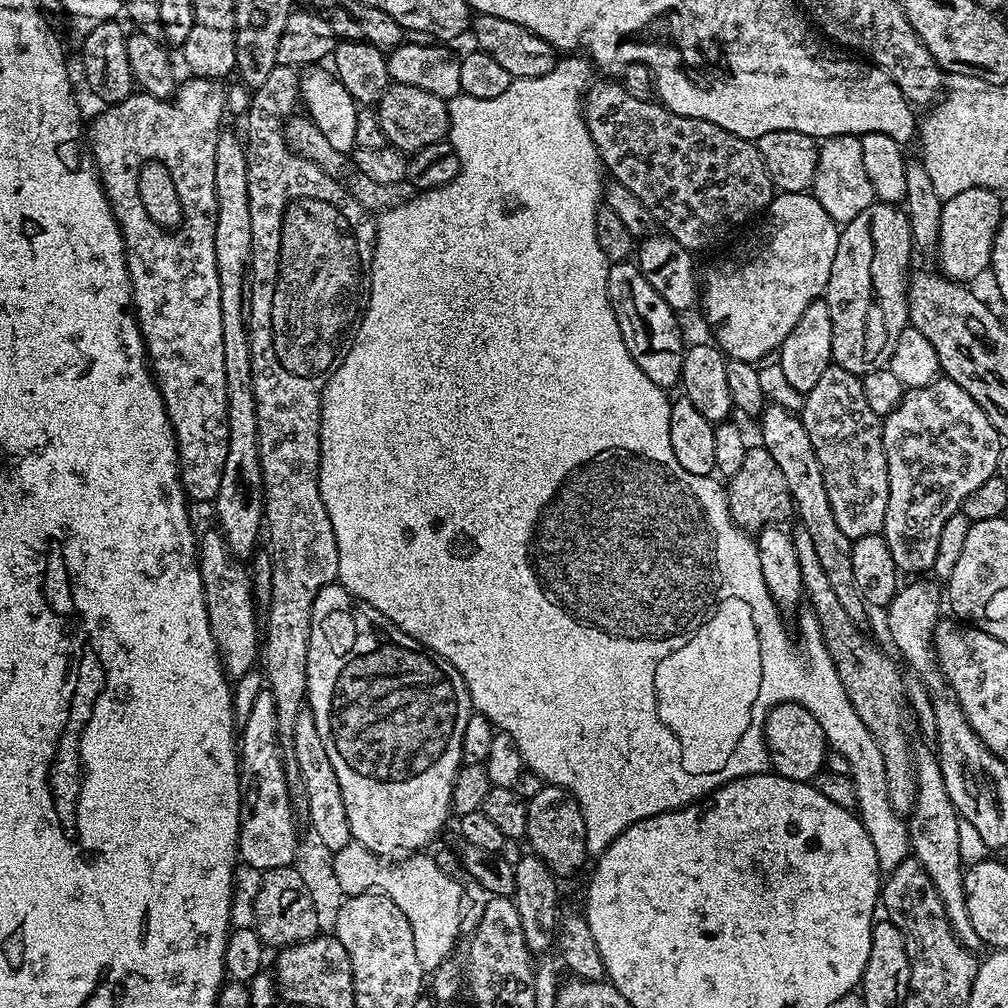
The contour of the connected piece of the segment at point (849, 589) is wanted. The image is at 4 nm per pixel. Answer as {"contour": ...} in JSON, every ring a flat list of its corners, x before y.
{"contour":[[769,403,758,417,760,423,759,443,778,462,778,470,786,477,786,486,792,495,795,515,800,515,799,525,807,530,814,542,814,551,818,554,818,562,822,566,826,579,838,602,842,602,846,614,858,625,865,623,869,609,861,598,858,585,854,582,851,548,853,541,842,534,838,522,834,522,834,510,830,510,830,497,826,494,826,482,822,478,822,466,818,466,818,454,814,454,814,446,810,446,810,434,806,434,806,426,795,411,787,412,780,404]]}

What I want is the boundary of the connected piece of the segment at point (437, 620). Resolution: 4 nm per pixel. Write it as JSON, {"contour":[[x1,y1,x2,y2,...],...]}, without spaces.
{"contour":[[568,54,568,55,565,55,565,56,564,56,564,57,563,57,563,59,561,59,561,60,560,60,560,61,559,61,559,63,557,63,557,66,556,66,556,68,555,68,555,69,554,69,554,70,550,70,550,74,542,74,542,75,541,75,541,76,539,76,539,77,538,77,538,78,516,78,516,79,513,79,513,82,512,82,512,85,510,85,510,87,508,87,508,88,507,88,507,89,506,89,506,91,505,91,505,92,504,92,504,93,502,93,502,94,498,94,498,98,470,98,470,97,469,97,469,96,465,96,465,95,463,95,463,94,461,94,461,95,459,95,459,96,454,96,454,97,452,97,452,99,451,99,451,100,449,100,449,101,447,101,447,105,448,105,448,134,447,134,447,137,446,137,446,140,447,140,447,141,448,141,448,142,449,142,449,143,450,143,450,144,451,144,451,146,452,146,452,148,453,148,453,150,454,150,454,151,455,151,455,152,456,152,456,154,457,154,457,158,459,158,459,160,460,160,460,172,459,172,459,173,458,173,458,174,457,174,457,176,456,176,456,177,454,177,454,179,453,179,453,180,451,180,451,181,449,181,449,183,448,183,448,184,444,184,444,185,440,185,440,186,438,186,438,187,437,187,437,188,428,188,428,189,426,189,426,190,424,190,424,191,421,191,421,190,420,190,420,191,417,191,417,194,416,194,416,197,415,197,415,198,413,198,413,199,412,199,412,200,411,200,411,201,410,201,410,202,406,202,406,203,405,203,405,204,403,204,403,205,402,205,402,206,394,206,394,210,386,210,386,211,385,211,385,212,382,212,382,213,379,213,379,216,378,216,378,219,377,219,377,220,376,220,376,248,375,248,375,249,374,249,374,250,373,250,373,252,372,252,372,285,371,285,371,286,370,286,370,294,369,294,369,295,368,295,368,308,367,308,367,310,366,310,366,311,364,311,364,317,363,317,363,318,362,318,362,322,361,322,361,323,360,323,360,329,359,329,359,330,358,330,358,334,357,334,357,335,356,335,356,337,355,337,355,338,354,338,354,342,353,342,353,343,352,343,352,345,351,345,351,346,350,346,350,350,349,350,349,351,348,351,348,353,347,353,347,354,346,354,346,358,345,358,345,359,344,359,344,361,343,361,343,362,342,362,342,366,338,366,338,370,334,370,334,374,333,374,333,375,332,375,332,377,331,377,331,378,330,378,330,382,326,382,326,386,325,386,325,387,324,387,324,401,323,401,323,402,322,402,322,406,321,406,321,407,320,407,320,493,321,493,321,494,322,494,322,502,323,502,323,503,324,503,324,505,325,505,325,506,326,506,326,514,330,514,330,522,331,522,331,523,332,523,332,525,333,525,333,526,334,526,334,538,335,538,335,539,336,539,336,541,337,541,337,542,338,542,338,580,339,580,339,583,341,583,341,584,343,584,343,586,344,586,344,588,345,588,345,589,346,589,346,591,348,591,348,592,349,592,349,593,350,593,350,594,354,594,354,595,355,595,355,596,357,596,357,597,358,597,358,599,359,599,359,600,364,600,364,601,366,601,366,602,367,602,367,604,369,604,369,605,370,605,370,606,374,606,374,610,378,610,378,611,379,611,379,612,380,612,380,613,381,613,381,614,383,614,383,616,384,616,384,617,386,617,386,619,387,619,387,620,388,620,388,621,390,621,390,622,391,622,391,623,392,623,392,624,393,624,393,625,394,625,394,626,398,626,398,630,402,630,402,631,403,631,403,632,405,632,405,633,406,633,406,634,410,634,410,638,414,638,414,639,415,639,415,640,416,640,416,641,417,641,417,642,419,642,419,643,420,643,420,644,421,644,421,645,422,645,422,646,426,646,426,647,427,647,427,648,428,648,428,649,429,649,429,650,431,650,431,651,432,651,432,652,433,652,433,653,434,653,434,654,438,654,438,655,439,655,439,656,441,656,441,657,442,657,442,658,446,658,446,662,450,662,450,666,454,666,454,670,458,670,458,674,462,674,462,682,466,682,466,690,467,690,467,691,468,691,468,693,469,693,469,694,470,694,470,698,471,698,471,699,472,699,472,707,473,707,473,709,475,709,475,711,476,711,476,712,477,712,477,713,480,713,480,714,482,714,482,715,484,715,484,716,485,716,485,717,486,717,486,718,487,718,487,719,488,719,488,720,489,720,489,722,490,722,490,723,491,723,491,724,492,724,492,727,493,727,493,729,496,729,496,730,499,730,499,731,502,731,502,732,505,732,505,733,506,733,506,734,510,734,510,738,514,738,514,742,515,742,515,743,516,743,516,745,517,745,517,746,518,746,518,750,519,750,519,751,520,751,520,753,521,753,521,754,522,754,522,758,523,758,523,759,524,759,524,766,525,766,525,769,527,769,527,771,528,771,528,772,529,772,529,773,531,773,531,772,533,772,533,774,534,774,534,775,536,775,536,776,541,776,541,778,542,778,542,779,544,779,544,781,543,781,543,783,544,783,544,784,545,784,545,785,548,785,548,786,551,786,551,787,553,787,553,788,565,788,565,789,566,789,566,791,568,791,568,793,570,793,570,795,572,795,572,797,573,797,573,798,575,798,575,799,576,799,576,800,577,800,577,802,578,802,578,803,580,803,580,809,581,809,581,810,582,810,582,818,583,818,583,819,584,819,584,821,585,821,585,822,586,822,586,846,587,846,587,847,588,847,588,850,589,850,589,853,592,853,592,854,599,854,599,853,602,853,602,852,604,852,604,851,606,851,606,850,607,850,607,849,608,849,608,847,609,847,609,846,610,846,610,842,614,842,614,838,618,838,618,834,622,834,622,833,623,833,623,832,625,832,625,830,627,830,627,828,629,828,629,827,630,827,630,826,634,826,634,822,642,822,642,821,643,821,643,820,645,820,645,819,646,819,646,818,654,818,654,817,655,817,655,816,657,816,657,815,658,815,658,814,662,814,662,813,663,813,663,812,673,812,673,811,674,811,674,810,678,810,678,809,679,809,679,808,685,808,685,806,687,806,687,805,688,805,688,804,694,804,694,803,697,803,697,802,700,802,700,801,703,801,703,799,704,799,704,797,705,797,705,796,707,796,707,795,708,795,708,793,709,793,709,792,712,792,712,791,713,791,713,790,714,790,714,789,716,789,716,788,720,788,720,787,721,787,721,786,722,786,722,785,724,785,724,784,725,784,725,783,726,783,726,782,730,782,730,781,731,781,731,780,737,780,737,779,738,779,738,778,742,778,742,777,743,777,743,776,753,776,753,775,754,775,754,774,758,774,758,773,759,773,759,772,766,772,766,771,769,771,769,768,770,768,770,761,769,761,769,759,768,759,768,748,767,748,767,747,766,747,766,745,764,745,764,723,765,723,765,722,766,722,766,718,767,718,767,717,768,717,768,715,769,715,769,714,770,714,770,710,771,710,771,709,772,709,772,708,773,708,773,707,774,707,774,706,778,706,778,705,779,705,779,704,785,704,785,703,786,703,786,702,794,702,794,703,795,703,795,704,800,704,800,705,801,705,801,706,803,706,803,708,805,708,805,709,806,709,806,710,810,710,810,714,814,714,814,718,818,718,818,726,822,726,822,730,823,730,823,731,824,731,824,733,825,733,825,734,826,734,826,738,827,738,827,739,828,739,828,742,829,742,829,745,830,745,830,748,831,748,831,751,833,751,833,752,840,752,840,753,841,753,841,754,843,754,843,755,844,755,844,756,845,756,845,757,846,757,846,762,850,762,850,766,851,766,851,767,852,767,852,775,851,775,851,778,852,778,852,780,853,780,853,782,854,782,854,783,855,783,855,784,856,784,856,802,857,802,857,805,858,805,858,815,859,815,859,817,860,817,860,819,861,819,861,820,863,820,863,821,864,821,864,828,865,828,865,829,866,829,866,831,868,831,868,833,869,833,869,834,870,834,870,838,871,838,871,839,872,839,872,840,873,840,873,841,874,841,874,843,875,843,875,844,876,844,876,853,877,853,877,854,878,854,878,866,879,866,879,867,880,867,880,871,881,871,881,873,884,873,884,874,891,874,891,872,892,872,892,871,893,871,893,870,895,870,895,868,896,868,896,867,897,867,897,866,899,866,899,864,901,864,901,862,903,862,903,860,907,860,907,859,909,859,909,856,910,856,910,845,909,845,909,843,908,843,908,829,907,829,907,827,906,827,906,824,905,824,905,821,904,821,904,820,903,820,903,819,901,819,901,817,899,817,899,816,897,816,897,815,896,815,896,812,895,812,895,811,894,811,894,810,893,810,893,808,892,808,892,807,891,807,891,806,890,806,890,798,889,798,889,797,888,797,888,795,887,795,887,794,886,794,886,766,885,766,885,765,884,765,884,763,883,763,883,762,882,762,882,750,881,750,881,749,880,749,880,747,879,747,879,746,878,746,878,742,874,742,874,738,873,738,873,737,872,737,872,735,871,735,871,734,870,734,870,730,866,730,866,726,862,726,862,718,858,718,858,714,854,714,854,706,853,706,853,705,852,705,852,703,851,703,851,702,850,702,850,698,846,698,846,690,842,690,842,682,841,682,841,681,840,681,840,679,839,679,839,678,838,678,838,670,834,670,834,666,833,666,833,665,832,665,832,659,831,659,831,658,830,658,830,654,829,654,829,653,828,653,828,651,827,651,827,650,826,650,826,646,825,646,825,645,824,645,824,640,823,640,823,639,822,639,822,638,821,638,821,637,820,637,820,627,819,627,819,626,818,626,818,622,817,622,817,621,816,621,816,617,815,617,815,616,813,616,813,615,811,615,811,614,805,614,805,616,804,616,804,617,802,617,802,618,801,618,801,620,800,620,800,648,795,648,795,646,794,646,794,645,792,645,792,640,791,640,791,638,790,638,790,637,788,637,788,632,787,632,787,630,786,630,786,629,784,629,784,624,783,624,783,622,782,622,782,621,780,621,780,619,782,619,782,613,781,613,781,611,780,611,780,609,779,609,779,608,777,608,777,607,776,607,776,604,775,604,775,602,774,602,774,601,773,601,773,600,772,600,772,599,771,599,771,598,770,598,770,594,769,594,769,593,768,593,768,591,767,591,767,590,766,590,766,582,762,582,762,565,760,565,760,564,759,564,759,563,758,563,758,550,757,550,757,549,756,549,756,542,755,542,755,539,753,539,753,537,752,537,752,536,751,536,751,535,749,535,749,533,747,533,747,532,745,532,745,531,744,531,744,529,742,529,742,528,739,528,739,527,738,527,738,525,737,525,737,524,736,524,736,523,735,523,735,522,734,522,734,521,733,521,733,520,732,520,732,519,731,519,731,518,730,518,730,510,729,510,729,509,728,509,728,498,727,498,727,495,726,495,726,492,725,492,725,489,724,489,724,488,723,488,723,487,722,487,722,484,719,484,719,482,718,482,718,481,720,481,720,480,719,480,719,479,716,479,716,478,713,478,713,477,712,477,712,476,703,476,703,475,702,475,702,474,690,474,690,470,682,470,682,466,678,466,678,458,674,458,674,450,670,450,670,406,671,406,671,405,672,405,672,400,671,400,671,399,670,399,670,396,669,396,669,393,668,393,668,392,667,392,667,391,665,391,665,389,662,389,662,388,659,388,659,387,658,387,658,386,654,386,654,382,650,382,650,378,646,378,646,374,642,374,642,370,638,370,638,366,637,366,637,365,636,365,636,363,635,363,635,362,634,362,634,358,630,358,630,350,626,350,626,342,622,342,622,330,618,330,618,318,614,318,614,310,613,310,613,309,612,309,612,307,611,307,611,306,610,306,610,298,609,298,609,297,608,297,608,295,607,295,607,294,606,294,606,278,607,278,607,277,608,277,608,266,609,266,609,263,610,263,610,260,609,260,609,257,608,257,608,258,606,258,606,257,604,257,604,248,603,248,603,246,602,246,602,245,600,245,600,240,599,240,599,238,598,238,598,237,596,237,596,207,598,207,598,206,599,206,599,207,601,207,601,204,602,204,602,183,601,183,601,184,600,184,600,172,601,172,601,176,602,176,602,165,601,165,601,163,600,163,600,155,599,155,599,154,598,154,598,150,597,150,597,149,596,149,596,147,595,147,595,146,594,146,594,138,590,138,590,130,589,130,589,129,588,129,588,127,587,127,587,126,586,126,586,122,585,122,585,121,584,121,584,114,583,114,583,111,582,111,582,93,583,93,583,92,584,92,584,91,585,91,585,88,586,88,586,85,587,85,587,84,588,84,588,83,589,83,589,80,590,80,590,77,588,77,588,75,590,75,590,74,591,74,591,72,594,72,594,68,593,68,593,65,592,65,592,64,591,64,591,63,590,63,590,60,589,60,589,57,588,57,588,56,587,56,587,55,584,55,584,54]]}

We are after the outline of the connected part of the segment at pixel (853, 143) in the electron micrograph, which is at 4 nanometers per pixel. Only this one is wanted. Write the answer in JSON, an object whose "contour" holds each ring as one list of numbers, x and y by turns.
{"contour":[[830,136,820,144,818,154,818,170,814,170,814,182,811,195,830,214,837,225,843,226,858,218,866,206,876,200,874,190,870,186,870,177,866,174,866,166,862,162,862,142,858,136]]}

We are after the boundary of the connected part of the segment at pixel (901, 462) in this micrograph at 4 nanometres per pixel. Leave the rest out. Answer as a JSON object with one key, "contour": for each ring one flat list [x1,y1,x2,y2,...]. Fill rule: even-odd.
{"contour":[[938,378,933,384,921,388,907,389,902,402,898,402,891,414,883,417,882,423,890,478,890,498,882,535,901,573,928,574,934,566,934,557,938,555,938,534,942,534,942,526,946,526,955,512,961,511,964,499,974,494,986,478,996,475,1002,441,982,406,978,406,978,402,974,402,958,382,947,378]]}

